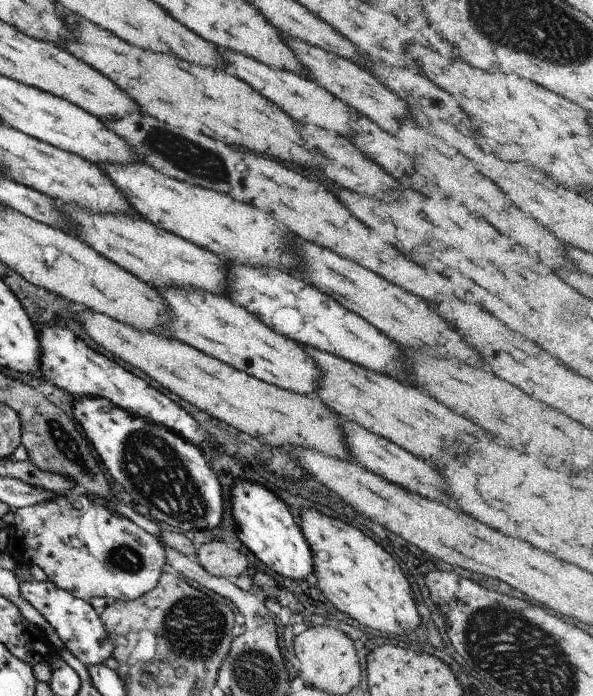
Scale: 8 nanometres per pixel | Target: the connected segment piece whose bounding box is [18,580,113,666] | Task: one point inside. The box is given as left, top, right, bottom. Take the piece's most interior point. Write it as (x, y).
(77, 624)

